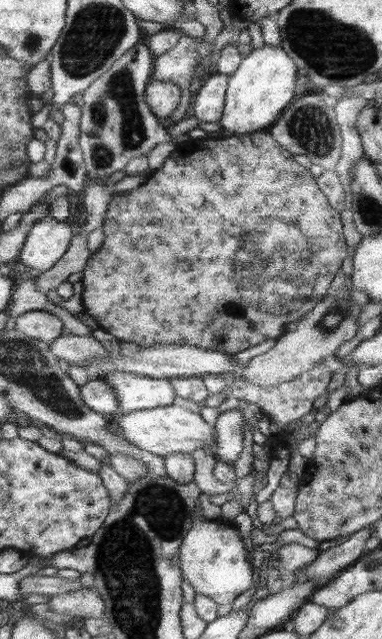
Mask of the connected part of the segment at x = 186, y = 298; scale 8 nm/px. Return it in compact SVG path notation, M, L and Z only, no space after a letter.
M260 130L250 135L235 135L228 137L228 139L217 135L209 136L203 140L188 139L176 145L175 150L170 153L162 166L153 170L152 175L143 185L134 190L119 193L113 200L104 219L103 229L106 239L90 259L85 272L82 293L83 309L98 320L104 331L112 334L119 341L132 342L140 346L180 344L178 341L186 341L182 344L236 354L267 339L277 340L287 331L287 325L290 325L292 321L300 321L310 315L311 309L330 289L334 275L342 267L342 261L347 256L342 225L340 212L329 205L327 198L317 187L317 181L310 173L309 168L302 167L294 159L294 154L283 148L268 131Z

